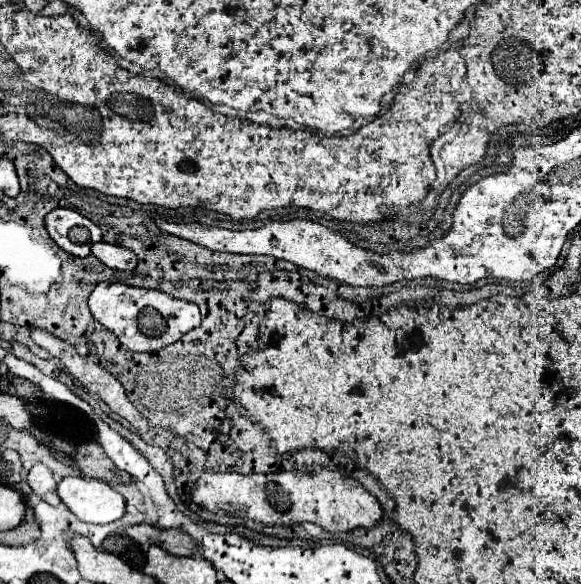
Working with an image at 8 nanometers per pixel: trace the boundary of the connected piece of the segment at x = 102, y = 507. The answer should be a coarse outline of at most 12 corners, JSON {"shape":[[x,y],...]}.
{"shape":[[63,477],[57,493],[87,523],[111,523],[125,499],[99,479]]}

